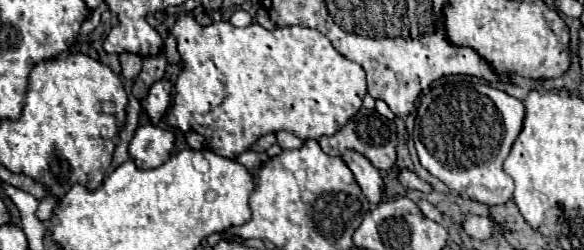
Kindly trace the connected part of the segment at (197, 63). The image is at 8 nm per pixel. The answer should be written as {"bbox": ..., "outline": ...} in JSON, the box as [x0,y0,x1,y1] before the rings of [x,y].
{"bbox":[163,16,367,158],"outline":[[[181,16],[173,28],[173,36],[183,58],[183,70],[177,78],[173,104],[167,108],[163,122],[183,134],[193,128],[197,134],[207,138],[207,144],[215,154],[225,158],[241,156],[251,150],[257,138],[269,132],[289,130],[305,140],[323,134],[331,136],[359,112],[363,96],[367,94],[365,70],[343,58],[325,34],[311,28],[291,26],[265,30],[257,22],[247,28],[235,28],[225,20],[199,26],[191,16]]]}

